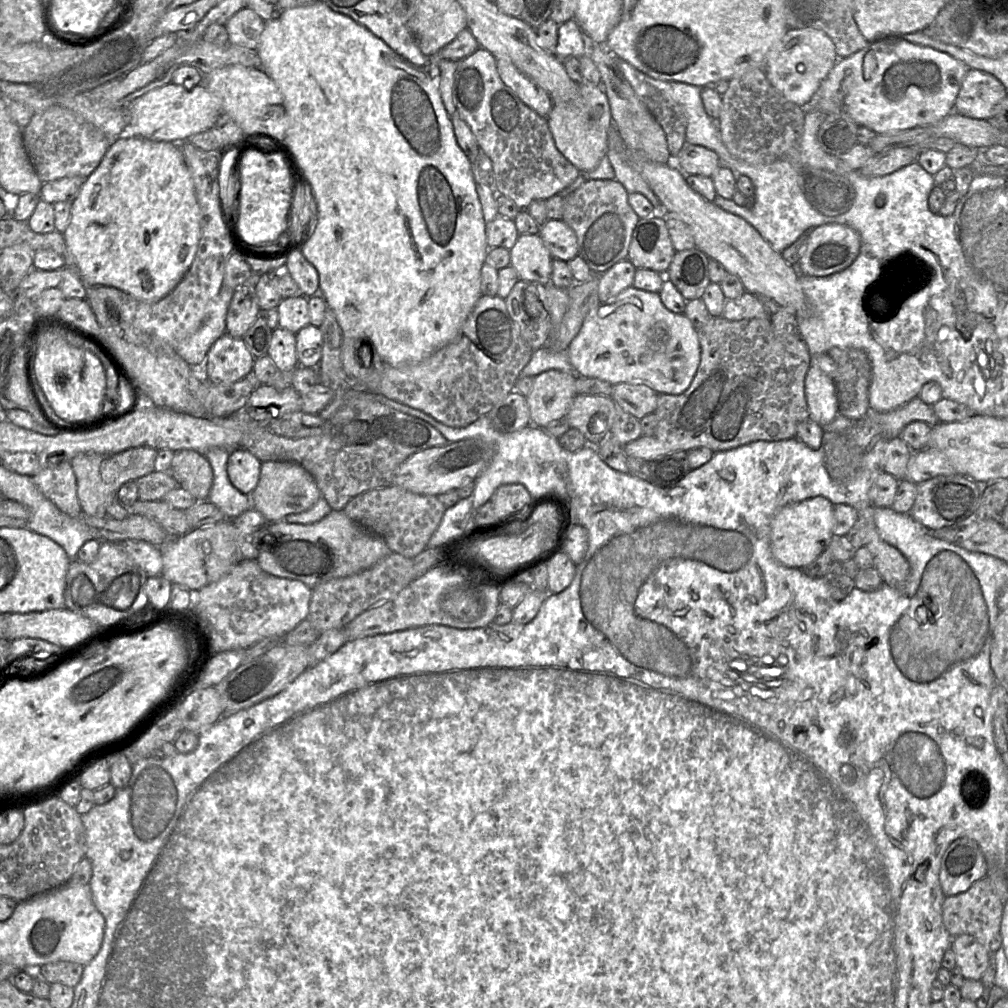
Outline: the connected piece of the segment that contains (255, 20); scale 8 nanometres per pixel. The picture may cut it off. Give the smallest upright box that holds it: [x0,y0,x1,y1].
[226,7,265,50]

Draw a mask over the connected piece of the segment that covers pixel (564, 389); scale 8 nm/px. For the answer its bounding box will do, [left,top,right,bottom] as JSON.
[526,370,578,428]

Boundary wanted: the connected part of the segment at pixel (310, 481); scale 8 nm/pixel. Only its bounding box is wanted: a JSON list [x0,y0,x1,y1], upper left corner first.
[251,461,322,522]

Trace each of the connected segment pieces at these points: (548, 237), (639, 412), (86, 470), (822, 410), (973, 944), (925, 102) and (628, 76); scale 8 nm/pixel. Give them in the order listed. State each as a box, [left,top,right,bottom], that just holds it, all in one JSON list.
[[538,219,578,262],[611,382,658,419],[71,446,158,517],[804,365,838,426],[951,934,993,980],[808,37,970,134],[616,57,687,157]]

